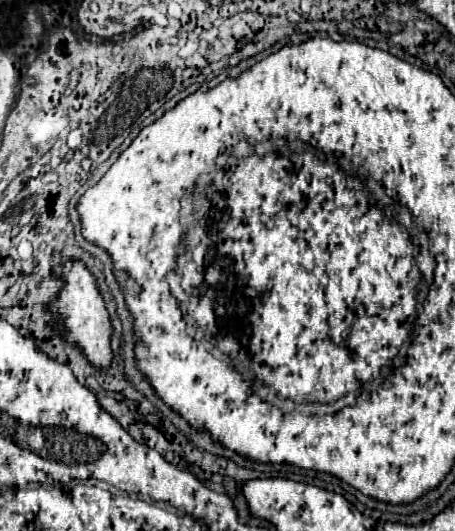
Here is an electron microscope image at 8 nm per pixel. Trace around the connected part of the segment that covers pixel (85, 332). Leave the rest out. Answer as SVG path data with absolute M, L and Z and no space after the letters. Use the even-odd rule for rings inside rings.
M78 261L54 267L54 271L62 273L64 279L66 279L66 285L64 285L64 289L60 293L58 303L52 305L52 309L58 311L64 317L66 341L76 343L78 347L82 347L82 351L86 353L86 357L88 357L88 361L92 365L96 365L96 367L108 367L108 363L112 359L112 351L110 351L110 333L112 333L112 327L110 327L110 321L108 321L104 299L98 293L96 279Z

